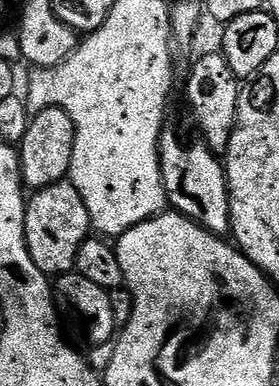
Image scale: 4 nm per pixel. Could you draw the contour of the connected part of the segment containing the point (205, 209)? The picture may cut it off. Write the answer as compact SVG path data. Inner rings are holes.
M172 127L165 128L160 135L160 174L168 205L175 212L217 235L227 234L231 230L228 179L221 158L207 145L187 145Z

